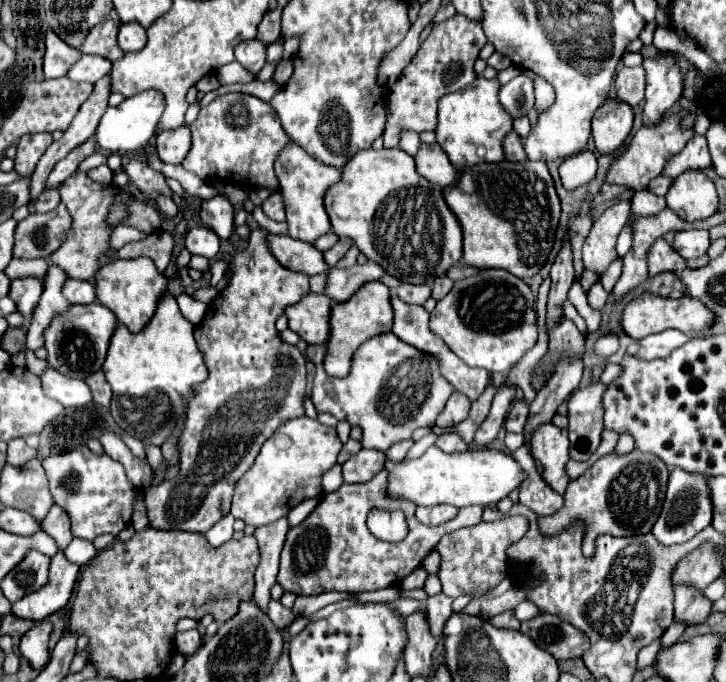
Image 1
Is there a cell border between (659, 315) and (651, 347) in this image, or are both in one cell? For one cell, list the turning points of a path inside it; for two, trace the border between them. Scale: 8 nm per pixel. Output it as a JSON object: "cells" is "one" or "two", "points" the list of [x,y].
{"cells":"two","points":[[639,341],[645,340],[648,336],[658,335],[662,332],[669,330],[685,332],[693,335],[694,338]]}

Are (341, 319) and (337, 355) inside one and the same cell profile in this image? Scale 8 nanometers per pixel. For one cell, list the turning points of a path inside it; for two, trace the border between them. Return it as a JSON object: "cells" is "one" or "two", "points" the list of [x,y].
{"cells":"one","points":[[336,337]]}

